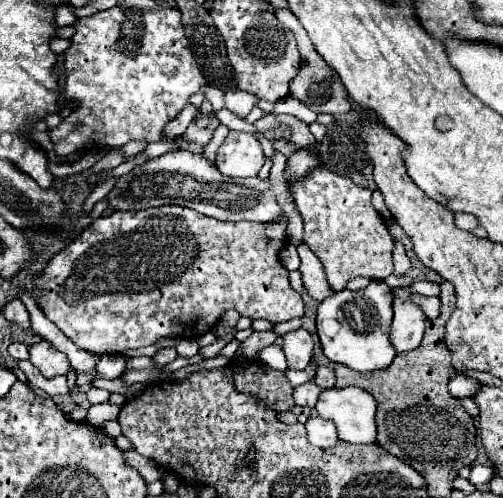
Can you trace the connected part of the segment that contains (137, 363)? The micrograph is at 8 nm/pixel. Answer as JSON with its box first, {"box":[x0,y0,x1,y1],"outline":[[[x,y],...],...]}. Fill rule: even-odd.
{"box":[126,356,155,370],"outline":[[[139,356],[130,358],[127,362],[126,369],[141,370],[154,366],[155,362],[152,358],[146,356]]]}

